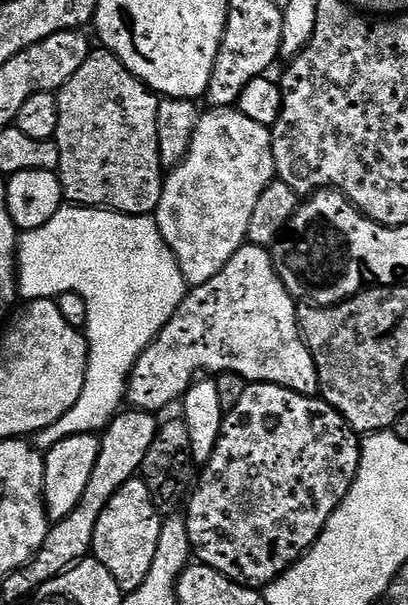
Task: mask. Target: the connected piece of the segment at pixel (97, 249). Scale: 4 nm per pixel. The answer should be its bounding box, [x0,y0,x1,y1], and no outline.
[16,205,186,449]

